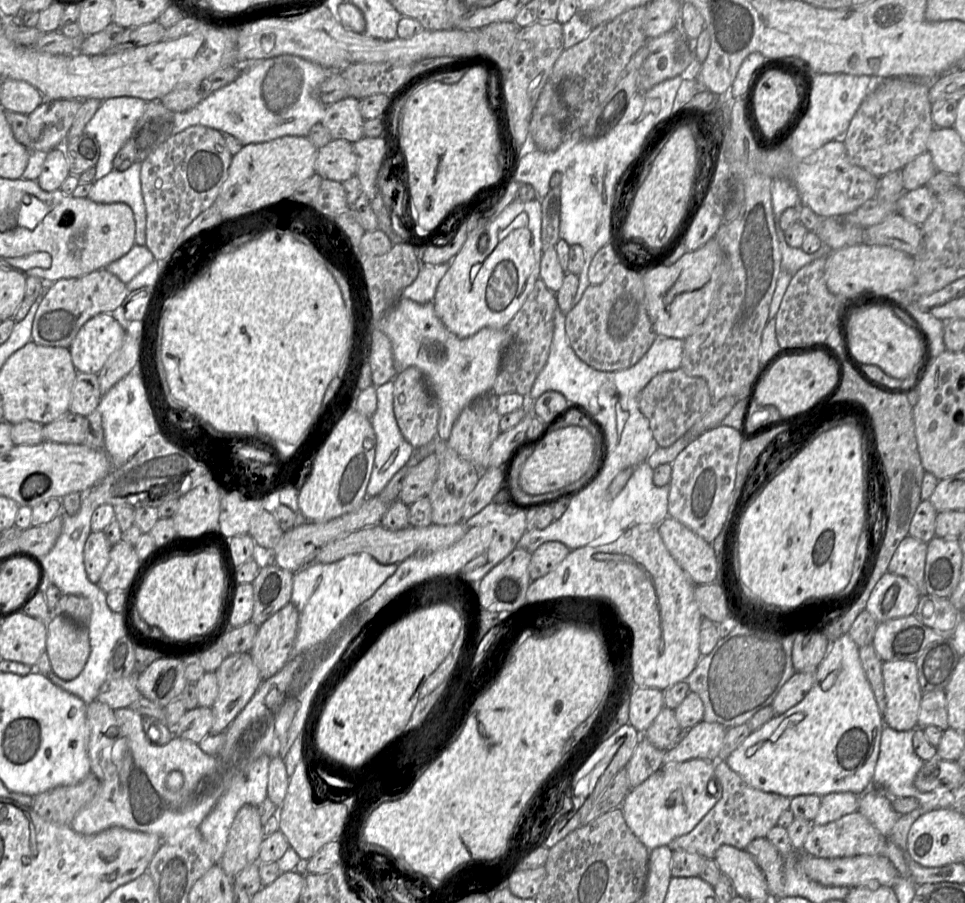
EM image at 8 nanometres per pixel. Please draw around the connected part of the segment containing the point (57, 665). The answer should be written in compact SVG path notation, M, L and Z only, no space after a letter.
M51 617L46 627L46 653L52 671L63 680L75 679L84 669L91 652L87 627L78 626L64 617Z

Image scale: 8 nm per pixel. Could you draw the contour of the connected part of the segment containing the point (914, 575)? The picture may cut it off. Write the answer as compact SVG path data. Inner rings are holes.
M906 536L894 552L887 572L906 578L920 593L925 595L924 568L927 543Z

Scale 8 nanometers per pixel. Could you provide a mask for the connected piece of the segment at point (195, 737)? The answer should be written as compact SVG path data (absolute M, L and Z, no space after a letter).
M197 707L186 711L184 716L180 719L175 727L170 727L174 733L174 737L190 740L195 743L199 743L204 739L211 731L214 722L214 715L212 707Z

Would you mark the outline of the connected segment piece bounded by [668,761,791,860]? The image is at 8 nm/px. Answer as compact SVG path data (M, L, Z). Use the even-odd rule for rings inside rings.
M715 761L714 771L722 786L720 800L691 832L669 843L668 846L673 852L696 853L705 859L714 860L716 851L722 845L745 850L754 839L766 837L768 832L777 825L782 812L789 809L791 798L752 788L725 761Z

